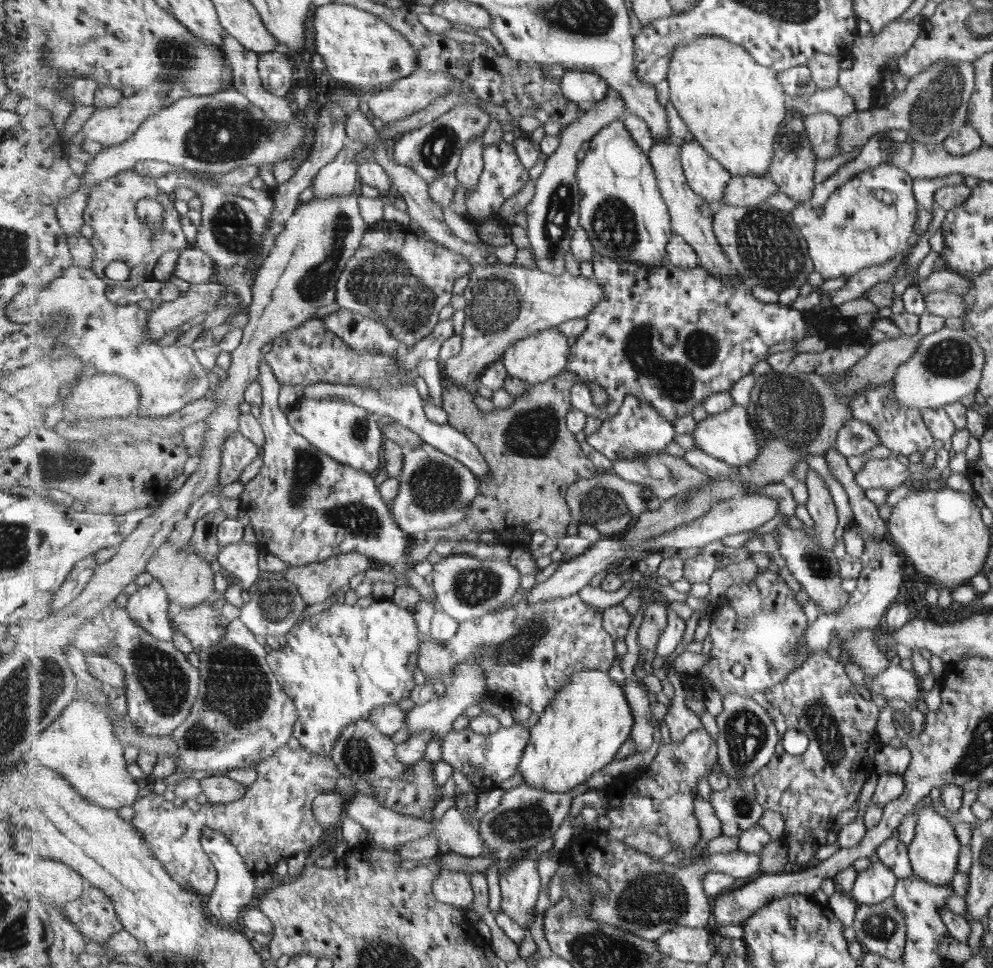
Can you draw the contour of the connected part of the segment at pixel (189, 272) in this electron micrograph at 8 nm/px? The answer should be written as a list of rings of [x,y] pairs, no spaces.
[[[196,246],[182,251],[171,270],[174,276],[185,280],[191,286],[211,282],[211,277],[215,277],[217,271],[213,258],[205,250],[200,250]]]

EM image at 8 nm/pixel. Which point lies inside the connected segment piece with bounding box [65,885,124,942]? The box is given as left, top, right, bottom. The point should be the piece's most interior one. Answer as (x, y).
(95, 916)

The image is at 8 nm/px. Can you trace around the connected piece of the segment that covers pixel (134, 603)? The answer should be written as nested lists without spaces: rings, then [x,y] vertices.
[[[152,578],[148,586],[138,587],[128,596],[124,610],[127,610],[137,627],[142,627],[154,638],[164,642],[174,642],[176,632],[172,628],[170,599],[166,589],[157,578]]]

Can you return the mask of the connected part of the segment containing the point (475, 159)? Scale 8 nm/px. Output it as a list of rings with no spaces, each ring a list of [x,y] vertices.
[[[478,137],[467,147],[463,146],[463,150],[461,150],[464,154],[460,166],[456,170],[456,176],[460,184],[463,184],[463,188],[467,190],[467,194],[477,190],[479,178],[483,174],[485,149],[482,138]]]

